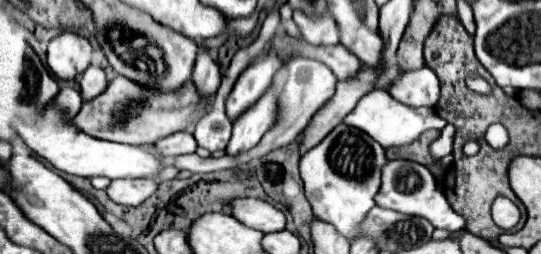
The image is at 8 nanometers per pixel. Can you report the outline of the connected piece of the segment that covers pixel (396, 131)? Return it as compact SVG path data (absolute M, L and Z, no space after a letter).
M372 90L366 96L362 96L360 102L356 104L356 108L344 118L344 122L354 128L360 128L362 132L372 136L384 148L408 146L414 140L418 140L420 134L424 134L426 130L432 130L432 128L442 130L446 126L446 120L442 120L434 108L410 108L410 106L394 100L384 90Z

